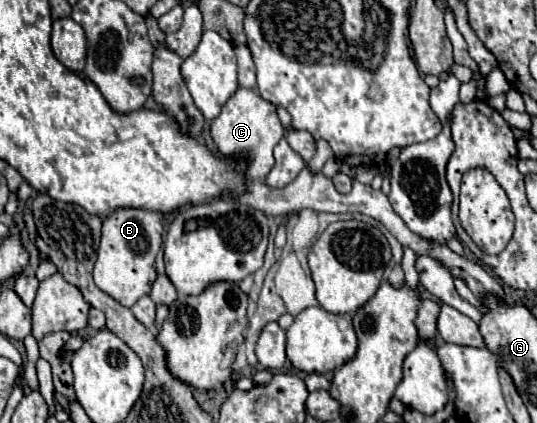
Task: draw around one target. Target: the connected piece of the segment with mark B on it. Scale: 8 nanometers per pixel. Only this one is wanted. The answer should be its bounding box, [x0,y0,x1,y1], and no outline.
[93,210,163,308]

